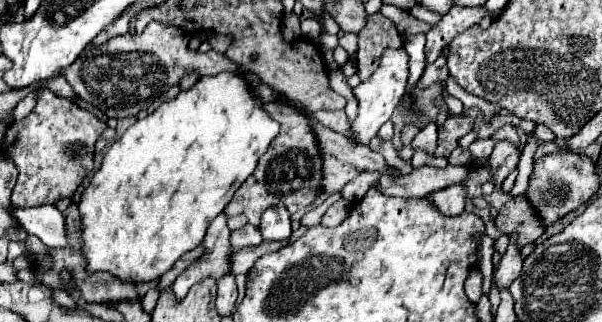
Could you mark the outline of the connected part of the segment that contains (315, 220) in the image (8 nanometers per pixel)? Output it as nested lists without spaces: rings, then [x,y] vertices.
[[[334,194],[334,196],[328,196],[320,206],[316,206],[314,210],[310,210],[310,212],[306,212],[304,216],[302,216],[302,224],[304,226],[316,226],[316,224],[320,224],[320,218],[324,216],[324,212],[336,202],[336,200],[340,200],[342,198],[342,194]]]

